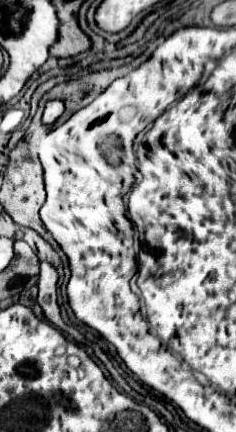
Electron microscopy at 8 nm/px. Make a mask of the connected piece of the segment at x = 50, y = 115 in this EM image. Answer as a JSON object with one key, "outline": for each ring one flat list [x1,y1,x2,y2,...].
{"outline":[[58,99,48,101,46,103,46,109,44,109,44,115,42,115,42,123,52,125,62,113,64,113,64,103,62,101,58,101]]}

